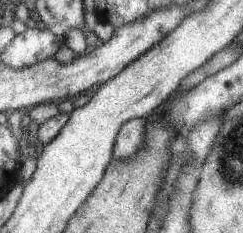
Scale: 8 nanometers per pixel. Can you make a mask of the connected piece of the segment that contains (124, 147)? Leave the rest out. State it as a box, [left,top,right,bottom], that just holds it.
[111,118,145,160]

